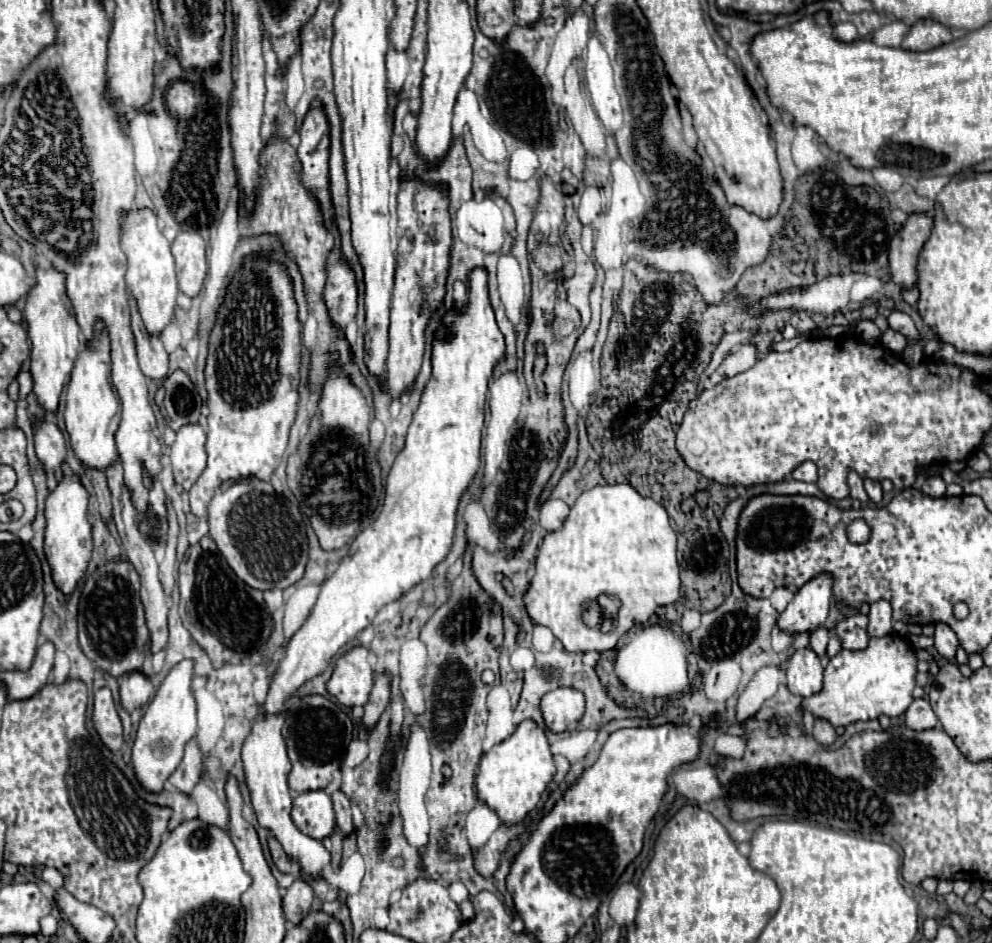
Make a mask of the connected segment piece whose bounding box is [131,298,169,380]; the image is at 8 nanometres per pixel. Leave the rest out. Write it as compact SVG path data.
M131 298L131 328L135 334L137 360L141 372L151 380L165 380L169 376L169 354L165 352L161 340L145 330L133 298Z

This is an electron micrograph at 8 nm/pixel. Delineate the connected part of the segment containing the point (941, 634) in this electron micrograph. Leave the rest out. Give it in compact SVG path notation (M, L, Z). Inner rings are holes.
M935 624L935 648L937 652L947 658L947 660L953 660L955 658L955 652L959 648L959 640L957 640L957 634L947 626L947 624Z

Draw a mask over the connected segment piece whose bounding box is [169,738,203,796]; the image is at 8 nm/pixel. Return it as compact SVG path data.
M193 738L191 742L187 742L185 756L177 766L177 770L169 776L169 782L175 790L191 796L193 788L201 782L201 776L203 776L203 754L199 750L197 738Z

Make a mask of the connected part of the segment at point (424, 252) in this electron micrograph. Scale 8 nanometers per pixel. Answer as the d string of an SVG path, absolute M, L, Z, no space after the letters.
M401 182L397 194L397 238L399 260L395 272L395 288L391 300L389 326L389 358L387 358L387 392L393 400L411 392L423 358L425 326L431 310L437 308L445 296L445 278L449 268L451 248L451 218L449 218L447 190L441 186L425 186L421 182Z

